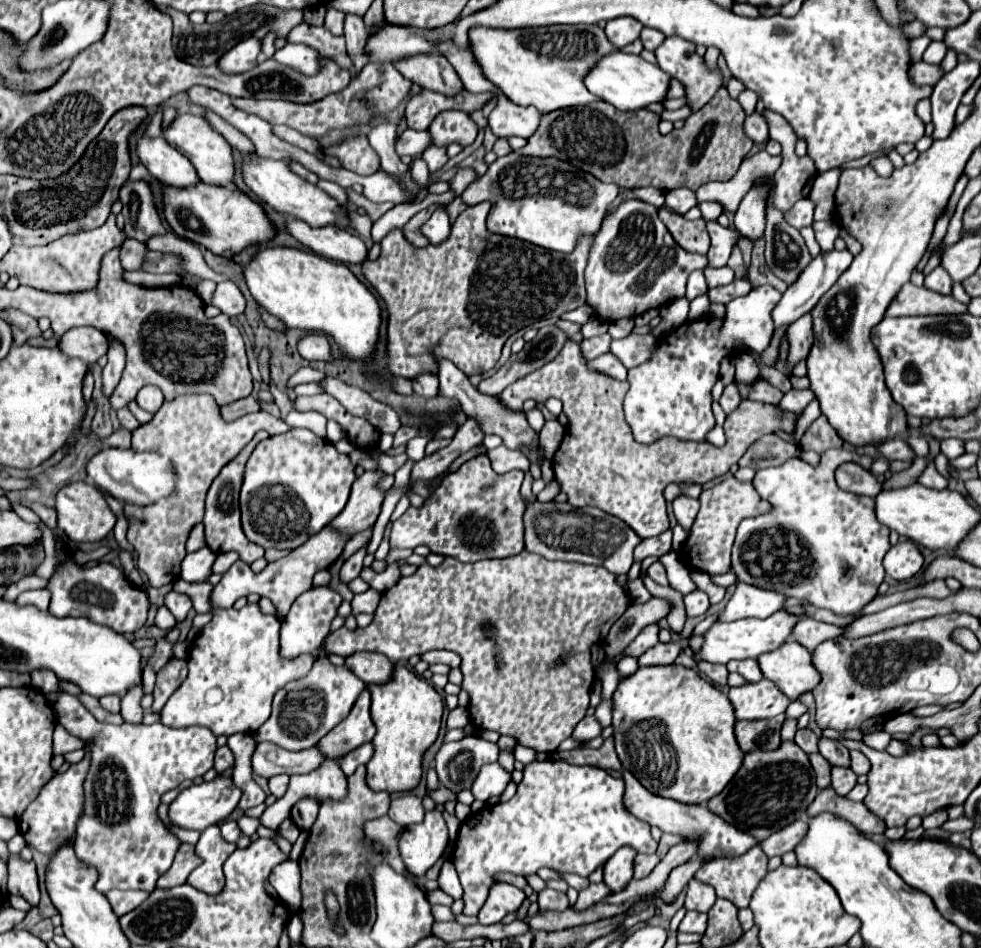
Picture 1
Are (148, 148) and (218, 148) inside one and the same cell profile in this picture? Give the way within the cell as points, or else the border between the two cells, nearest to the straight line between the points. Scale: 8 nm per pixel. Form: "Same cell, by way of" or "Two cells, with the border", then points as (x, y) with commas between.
Two cells, with the border (162, 136), (172, 147), (175, 147), (184, 157), (190, 160), (194, 169), (196, 169), (199, 181)

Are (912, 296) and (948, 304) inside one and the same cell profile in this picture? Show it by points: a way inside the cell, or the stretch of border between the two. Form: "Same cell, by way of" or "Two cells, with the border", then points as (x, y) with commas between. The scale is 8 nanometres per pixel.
Same cell, by way of (930, 305)

